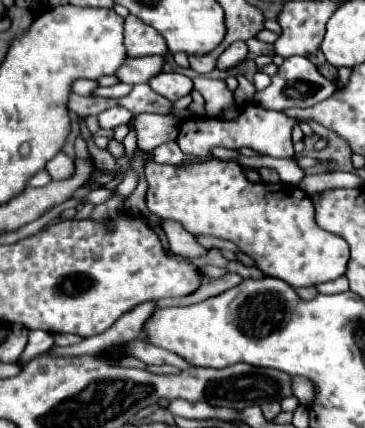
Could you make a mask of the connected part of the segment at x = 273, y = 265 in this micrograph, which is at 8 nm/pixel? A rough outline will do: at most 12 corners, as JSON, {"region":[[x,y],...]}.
{"region":[[148,162],[148,210],[316,286],[349,246],[296,186],[234,162]]}

